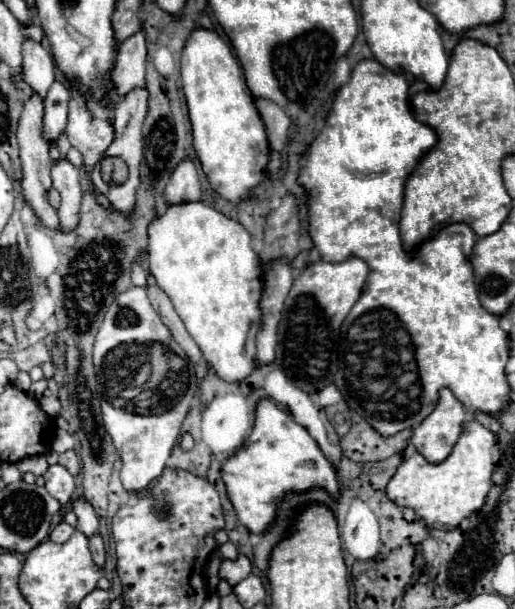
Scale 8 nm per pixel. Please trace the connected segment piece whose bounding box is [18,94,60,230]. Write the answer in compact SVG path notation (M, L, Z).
M32 94L30 100L24 102L24 112L20 116L20 126L18 126L18 144L20 144L20 160L22 160L22 196L24 202L32 206L34 214L38 216L38 220L46 226L56 230L58 224L58 214L56 210L48 204L48 190L52 188L52 180L50 180L50 146L46 144L46 140L42 140L42 100L38 94Z

